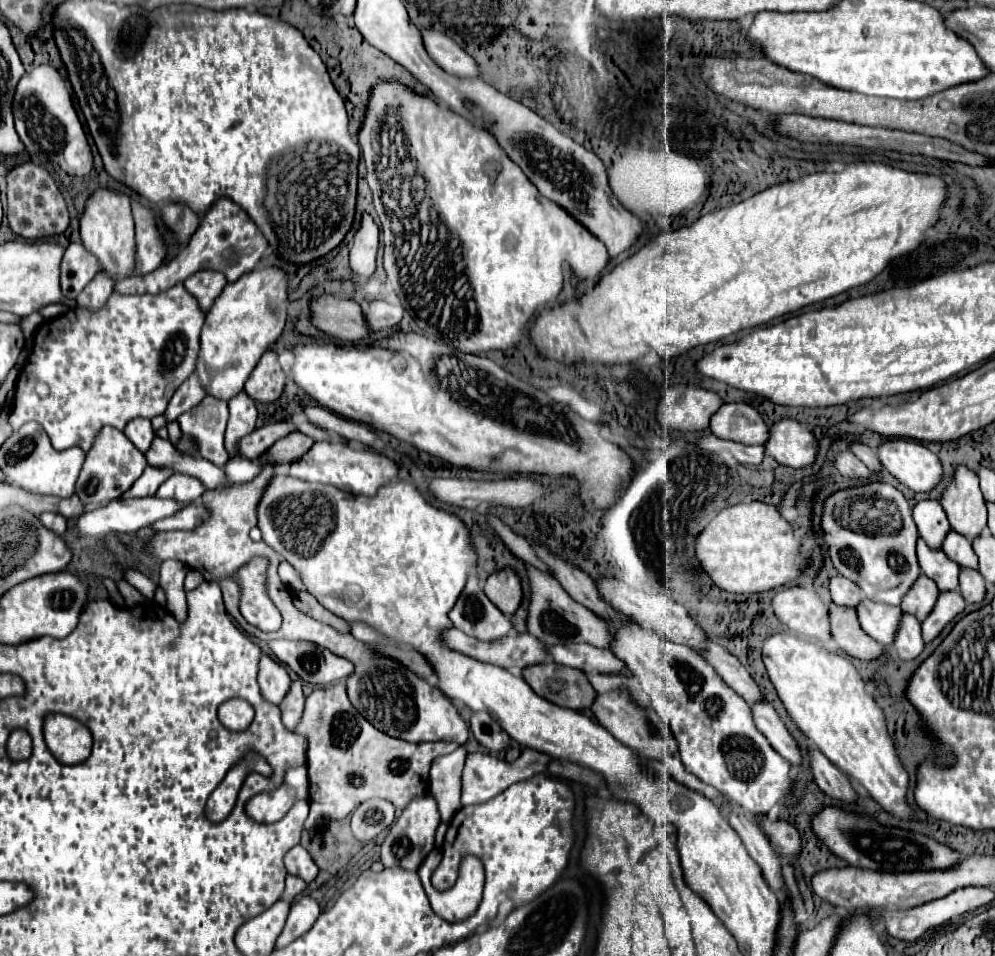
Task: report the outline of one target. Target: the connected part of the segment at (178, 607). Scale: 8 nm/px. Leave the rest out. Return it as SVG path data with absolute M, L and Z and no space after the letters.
M164 560L160 566L160 582L158 586L166 594L166 608L168 612L184 622L186 620L186 596L184 596L184 576L188 566L176 560Z

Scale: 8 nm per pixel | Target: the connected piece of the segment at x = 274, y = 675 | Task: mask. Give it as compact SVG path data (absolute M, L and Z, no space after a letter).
M262 654L258 664L258 684L262 688L264 698L272 704L280 704L282 698L288 694L290 682L292 680L284 670L284 666L274 662L268 654Z

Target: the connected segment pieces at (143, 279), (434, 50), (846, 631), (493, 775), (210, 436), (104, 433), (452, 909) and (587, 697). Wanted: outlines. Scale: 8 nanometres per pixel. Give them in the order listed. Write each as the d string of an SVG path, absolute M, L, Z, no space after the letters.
M218 200L204 214L188 246L172 262L160 266L158 270L146 276L132 276L128 280L116 280L114 290L120 294L146 294L146 292L158 294L186 280L196 270L220 270L228 278L228 282L236 282L242 274L258 266L266 250L268 250L268 240L264 240L264 234L256 228L256 224L252 224L252 218L238 204L232 204L232 200Z
M422 28L422 38L424 38L424 48L428 56L448 74L460 76L460 78L476 78L478 76L478 66L470 54L466 54L452 38L438 30Z
M830 602L830 626L832 626L832 638L834 644L840 650L846 650L848 656L872 662L884 654L884 646L876 644L858 622L856 610L852 608L840 608L834 602Z
M530 748L522 750L522 754L520 754L520 758L516 762L504 762L504 760L498 760L498 758L490 756L490 754L480 754L480 752L468 754L466 756L466 766L464 766L462 806L466 806L466 804L482 804L484 800L490 800L496 794L500 794L502 790L506 790L510 784L526 780L526 778L530 778L534 774L546 772L550 760L552 758L548 754L542 754L542 752L536 752L536 750L530 750Z
M206 396L196 408L190 408L180 416L180 428L184 434L198 442L200 456L216 466L228 462L228 452L224 448L224 430L228 420L228 406L224 400Z
M100 428L96 440L92 442L92 448L86 454L84 468L80 470L80 476L76 480L76 494L84 504L120 498L140 478L146 466L148 462L144 460L144 454L124 436L122 430Z
M433 849L432 852L428 854L428 858L422 862L420 870L418 870L418 876L420 876L422 884L424 884L424 890L426 890L426 894L428 894L428 900L430 900L430 904L432 904L432 910L434 910L440 918L444 918L444 920L448 920L448 922L466 920L468 916L472 916L472 914L476 912L476 908L478 908L478 904L480 904L480 900L482 900L484 866L482 866L482 862L480 862L478 858L466 856L464 862L462 862L462 866L460 866L460 874L458 874L456 884L454 884L450 890L446 890L446 892L438 892L436 888L432 888L432 882L430 882L432 872L438 868L438 864L440 864L440 852Z
M556 662L528 666L522 676L538 696L562 708L586 710L598 696L584 672Z

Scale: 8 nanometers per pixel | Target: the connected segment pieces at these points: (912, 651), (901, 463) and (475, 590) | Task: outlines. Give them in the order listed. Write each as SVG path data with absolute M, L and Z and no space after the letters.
M904 614L898 636L894 640L894 648L896 648L896 654L900 660L914 660L924 650L920 622L914 616Z
M886 440L878 456L882 466L912 492L930 492L944 476L938 456L912 440Z
M470 572L466 586L448 616L456 628L480 640L502 638L512 628L510 620L486 598L482 588L478 586L476 572Z

